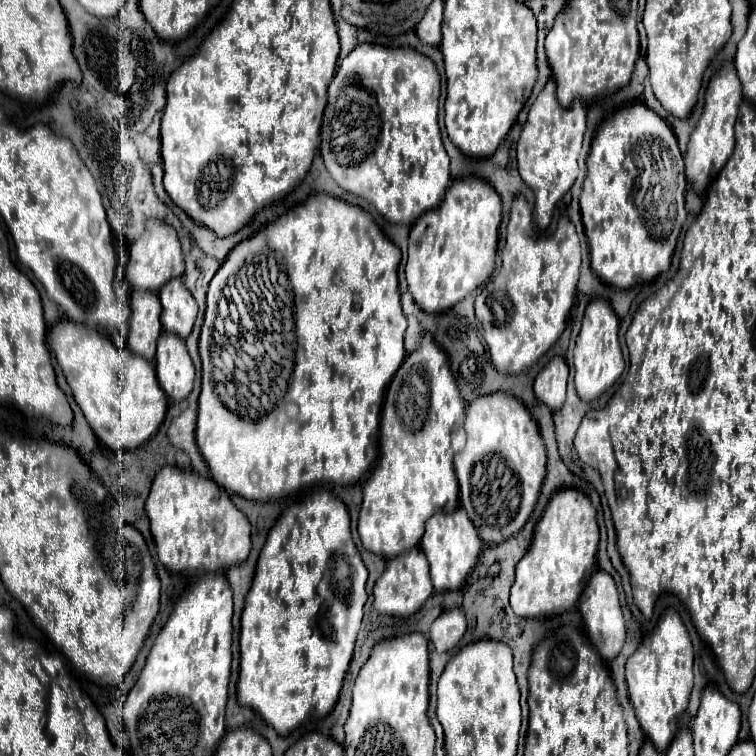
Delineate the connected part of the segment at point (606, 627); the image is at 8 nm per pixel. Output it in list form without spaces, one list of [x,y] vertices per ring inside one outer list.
[[[603,570],[593,572],[593,576],[589,578],[589,582],[587,582],[587,586],[585,586],[583,594],[581,594],[579,612],[581,612],[583,622],[587,626],[589,640],[593,642],[593,646],[597,648],[597,652],[605,660],[615,658],[621,652],[623,642],[625,642],[625,620],[623,620],[623,614],[621,614],[619,592],[617,592],[615,580],[607,572],[603,572]]]

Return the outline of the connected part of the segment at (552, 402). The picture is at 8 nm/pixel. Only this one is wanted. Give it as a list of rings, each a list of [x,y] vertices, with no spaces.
[[[551,358],[543,370],[537,374],[533,392],[537,400],[547,404],[551,410],[557,410],[565,402],[565,384],[567,384],[567,364],[565,358]]]

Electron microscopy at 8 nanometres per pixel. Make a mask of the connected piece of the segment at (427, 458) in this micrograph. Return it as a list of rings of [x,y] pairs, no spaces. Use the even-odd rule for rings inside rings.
[[[425,334],[421,346],[411,352],[395,372],[381,414],[379,462],[363,484],[359,536],[369,552],[393,558],[401,550],[419,544],[425,522],[437,512],[457,508],[459,486],[453,456],[465,446],[465,402],[459,396],[455,376],[445,352]]]

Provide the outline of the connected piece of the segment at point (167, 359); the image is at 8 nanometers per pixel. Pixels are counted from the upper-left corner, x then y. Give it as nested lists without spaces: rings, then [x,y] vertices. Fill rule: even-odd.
[[[163,332],[157,340],[157,356],[155,356],[157,380],[165,394],[179,402],[189,396],[195,380],[195,366],[185,348],[185,340],[177,338],[177,334]]]

